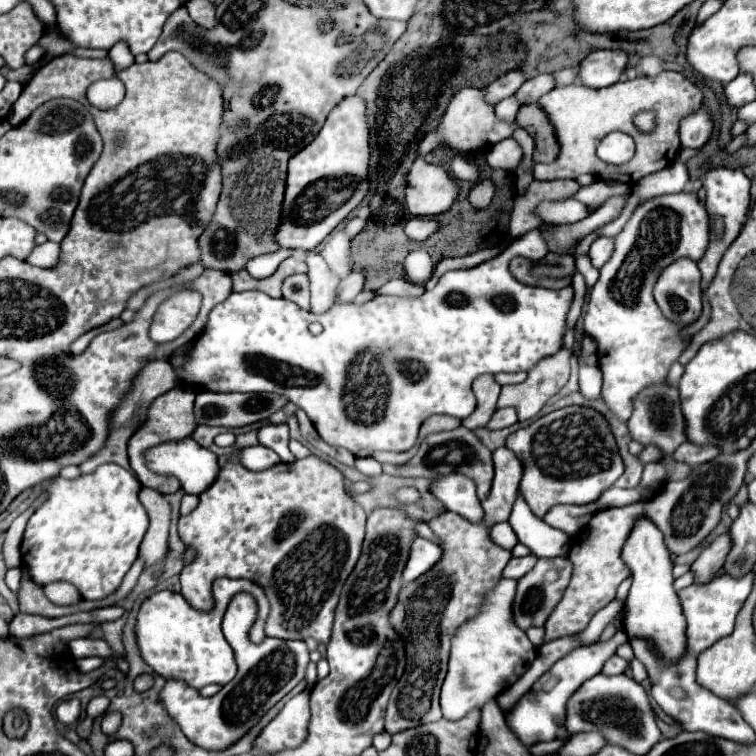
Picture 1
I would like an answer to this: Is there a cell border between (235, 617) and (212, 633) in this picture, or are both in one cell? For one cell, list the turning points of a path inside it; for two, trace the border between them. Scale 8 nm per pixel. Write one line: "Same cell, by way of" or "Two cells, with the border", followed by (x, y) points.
Two cells, with the border (230, 645), (226, 637), (224, 637), (222, 623), (224, 615), (228, 610), (228, 605), (234, 598)

